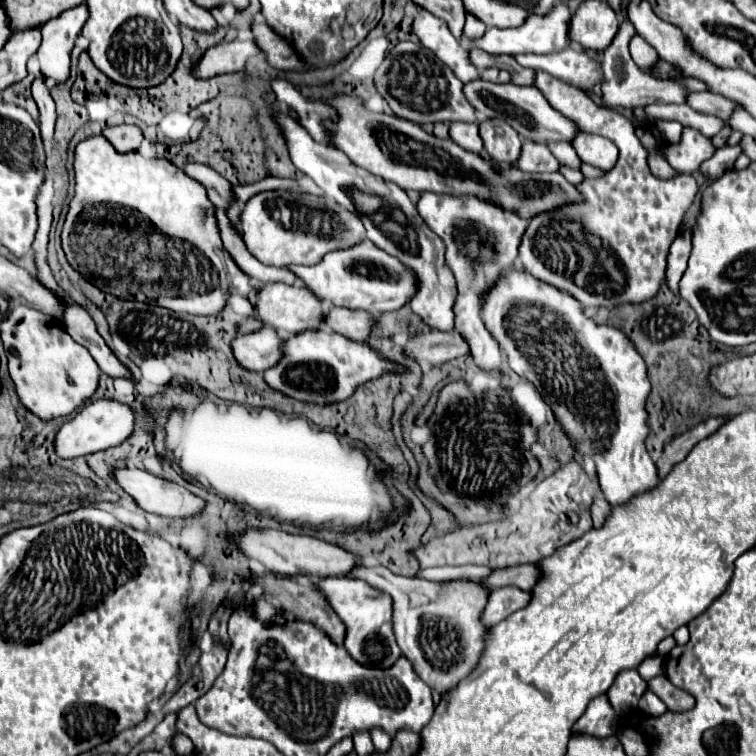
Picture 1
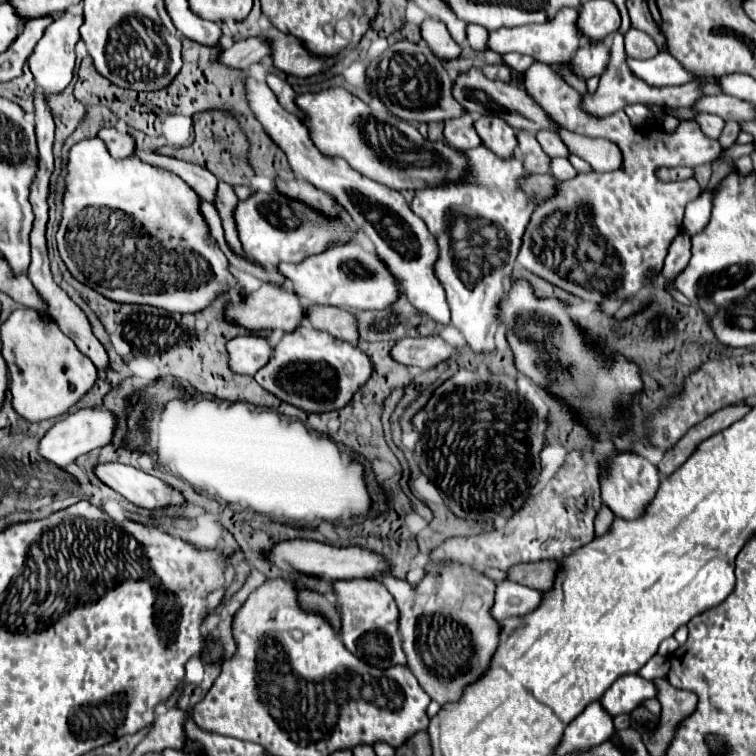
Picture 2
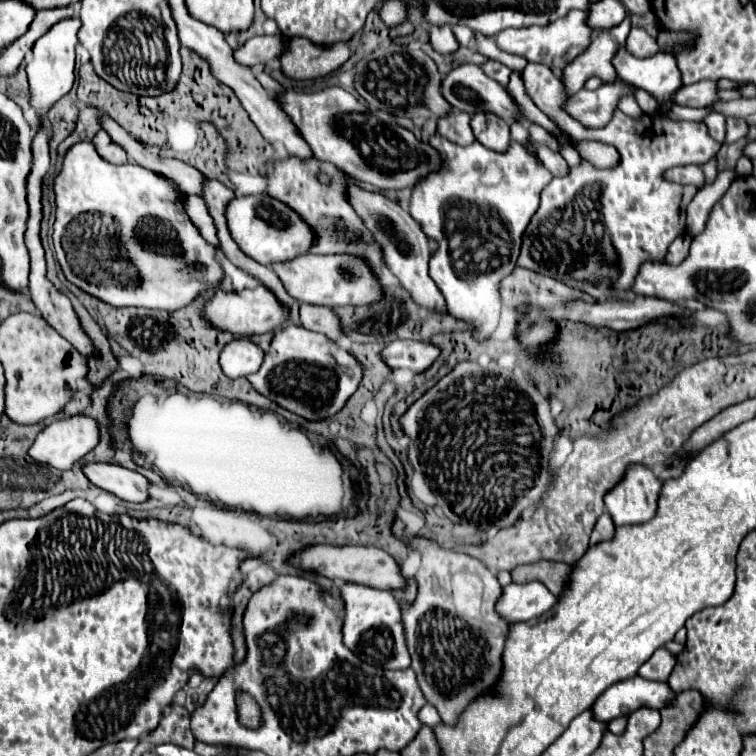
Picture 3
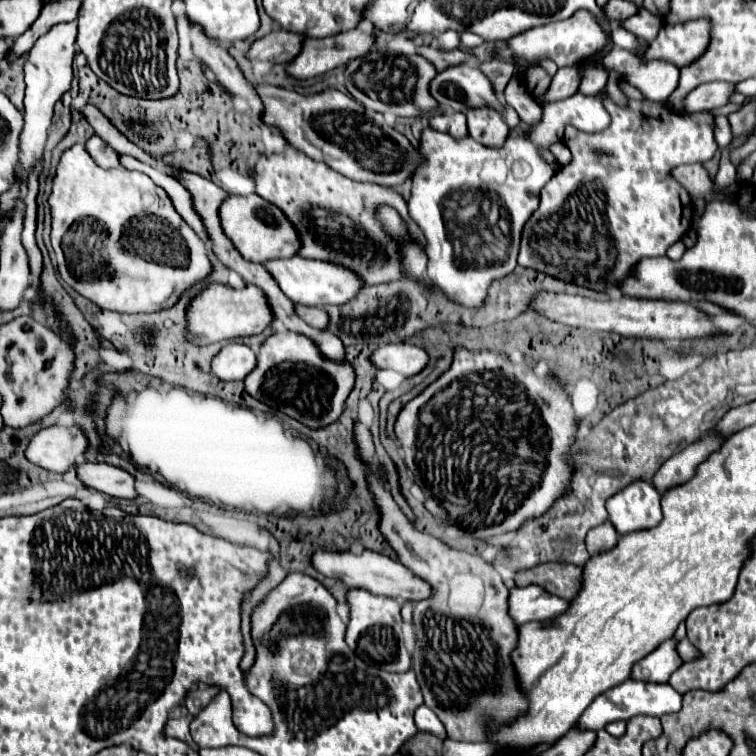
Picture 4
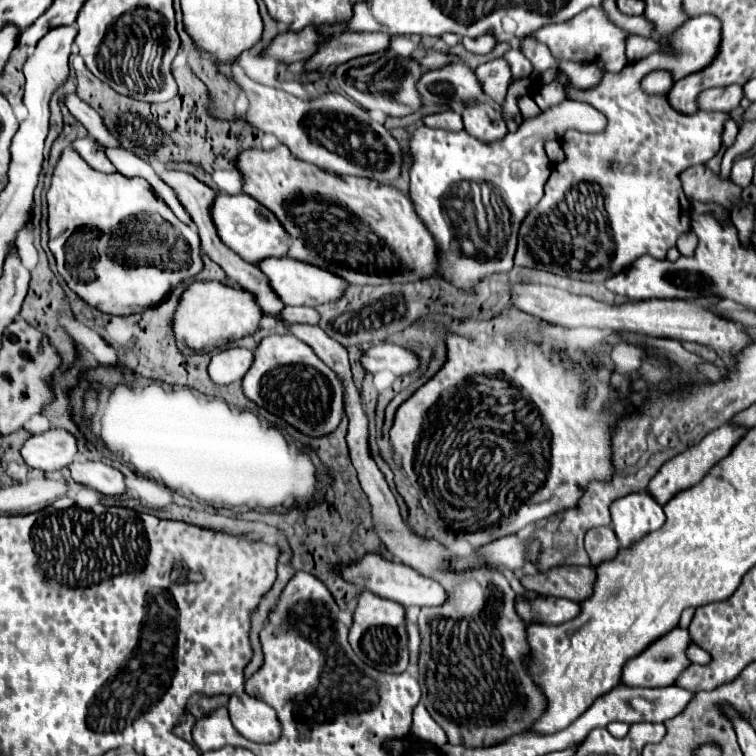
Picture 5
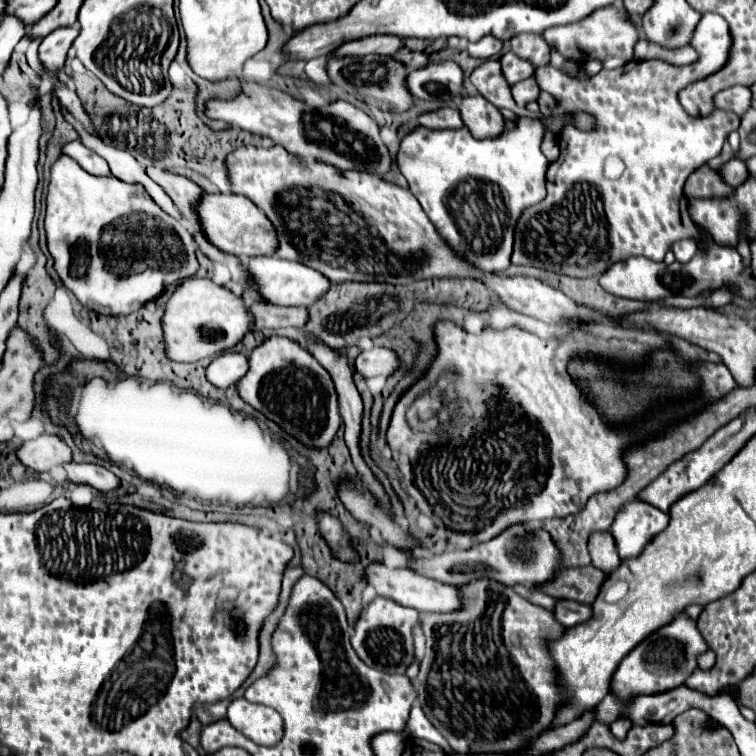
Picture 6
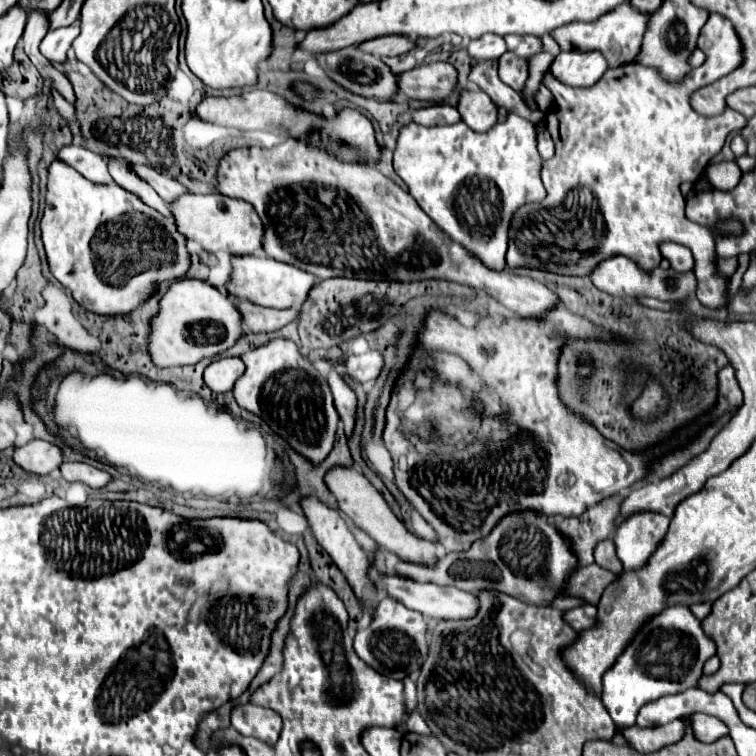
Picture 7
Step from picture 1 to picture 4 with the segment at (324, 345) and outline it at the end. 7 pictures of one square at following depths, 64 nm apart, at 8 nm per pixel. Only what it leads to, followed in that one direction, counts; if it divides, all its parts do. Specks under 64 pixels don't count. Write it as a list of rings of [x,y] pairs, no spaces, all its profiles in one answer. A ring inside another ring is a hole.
[[[274,332],[272,336],[268,336],[258,352],[258,364],[256,368],[244,378],[244,386],[246,392],[250,396],[254,396],[256,400],[268,404],[270,408],[280,410],[282,414],[302,422],[308,428],[326,428],[330,424],[334,424],[340,414],[344,412],[344,402],[348,398],[348,394],[354,388],[354,370],[348,362],[344,364],[332,364],[332,360],[324,360],[324,356],[320,356],[320,350],[316,348],[316,344],[312,344],[312,340],[308,340],[306,336],[294,334],[294,332]]]

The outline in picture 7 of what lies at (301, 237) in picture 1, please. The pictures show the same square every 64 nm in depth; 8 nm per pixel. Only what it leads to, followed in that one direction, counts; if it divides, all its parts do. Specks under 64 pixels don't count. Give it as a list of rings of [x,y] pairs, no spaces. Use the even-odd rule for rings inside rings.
[[[216,192],[212,194],[184,194],[176,198],[170,204],[170,212],[176,224],[176,230],[186,238],[194,240],[202,246],[202,250],[216,254],[216,252],[228,252],[234,256],[244,254],[256,254],[262,250],[260,236],[262,236],[262,224],[256,216],[254,208],[250,204],[244,204],[242,200],[228,200],[226,196],[220,196]]]

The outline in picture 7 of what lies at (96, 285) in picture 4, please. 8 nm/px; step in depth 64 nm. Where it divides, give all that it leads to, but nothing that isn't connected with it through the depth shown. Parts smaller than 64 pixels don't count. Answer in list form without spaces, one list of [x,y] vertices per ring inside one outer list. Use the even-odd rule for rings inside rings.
[[[52,162],[52,166],[48,168],[48,192],[46,208],[40,220],[40,232],[50,272],[64,288],[72,292],[74,300],[82,308],[94,314],[126,314],[140,306],[156,290],[158,282],[182,278],[190,268],[186,240],[176,232],[176,226],[172,226],[172,218],[166,218],[148,208],[116,184],[88,184],[84,176],[72,172],[72,168],[60,162]]]

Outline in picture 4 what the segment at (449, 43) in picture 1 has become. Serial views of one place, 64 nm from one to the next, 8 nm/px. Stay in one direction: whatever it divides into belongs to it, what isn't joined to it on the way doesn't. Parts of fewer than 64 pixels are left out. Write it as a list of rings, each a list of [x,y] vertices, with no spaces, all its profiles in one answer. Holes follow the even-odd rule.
[[[442,32],[440,36],[436,36],[438,38],[438,42],[442,44],[442,48],[446,48],[446,50],[454,50],[454,48],[458,48],[458,44],[460,44],[460,36],[456,34],[456,32]]]

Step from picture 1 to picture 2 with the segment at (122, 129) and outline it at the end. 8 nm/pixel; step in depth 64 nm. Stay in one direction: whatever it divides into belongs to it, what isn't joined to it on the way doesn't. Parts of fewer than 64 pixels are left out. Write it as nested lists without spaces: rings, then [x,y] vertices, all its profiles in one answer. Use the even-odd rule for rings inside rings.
[[[102,128],[98,132],[98,138],[104,140],[108,152],[112,158],[126,158],[134,150],[134,140],[128,132],[122,132],[118,128]]]

